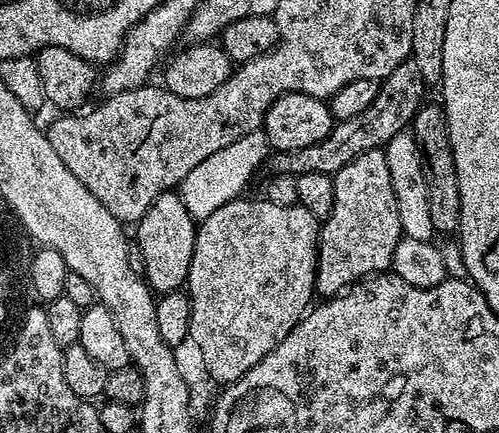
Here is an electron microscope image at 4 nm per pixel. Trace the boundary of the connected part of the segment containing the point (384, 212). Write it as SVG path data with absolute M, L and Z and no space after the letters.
M384 150L368 151L355 157L355 161L343 165L343 169L337 171L333 176L333 184L335 205L319 227L315 291L321 297L340 295L346 287L353 286L361 279L388 272L393 265L395 245L399 245L403 237L399 225L399 205L395 197L395 189L391 189L391 169L387 165Z

